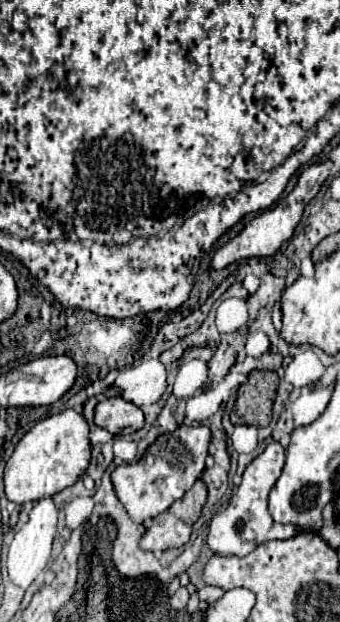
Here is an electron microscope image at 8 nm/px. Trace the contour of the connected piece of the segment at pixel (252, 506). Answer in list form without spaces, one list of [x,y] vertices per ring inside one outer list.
[[[270,443],[244,471],[242,483],[238,485],[236,493],[228,499],[226,511],[218,511],[212,521],[210,521],[210,533],[206,543],[214,553],[224,553],[224,555],[238,555],[246,557],[252,553],[258,545],[272,541],[272,539],[290,539],[298,533],[298,527],[294,525],[282,525],[276,523],[270,513],[268,513],[268,493],[278,481],[282,467],[284,467],[284,447],[280,443]]]

